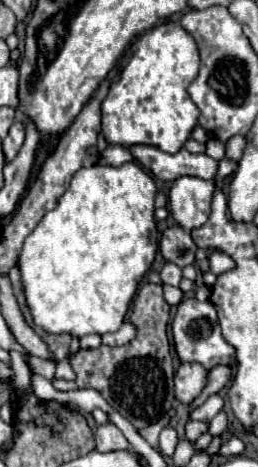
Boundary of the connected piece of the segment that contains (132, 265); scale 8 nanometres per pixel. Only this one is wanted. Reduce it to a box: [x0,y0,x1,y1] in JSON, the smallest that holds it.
[19,161,159,337]

